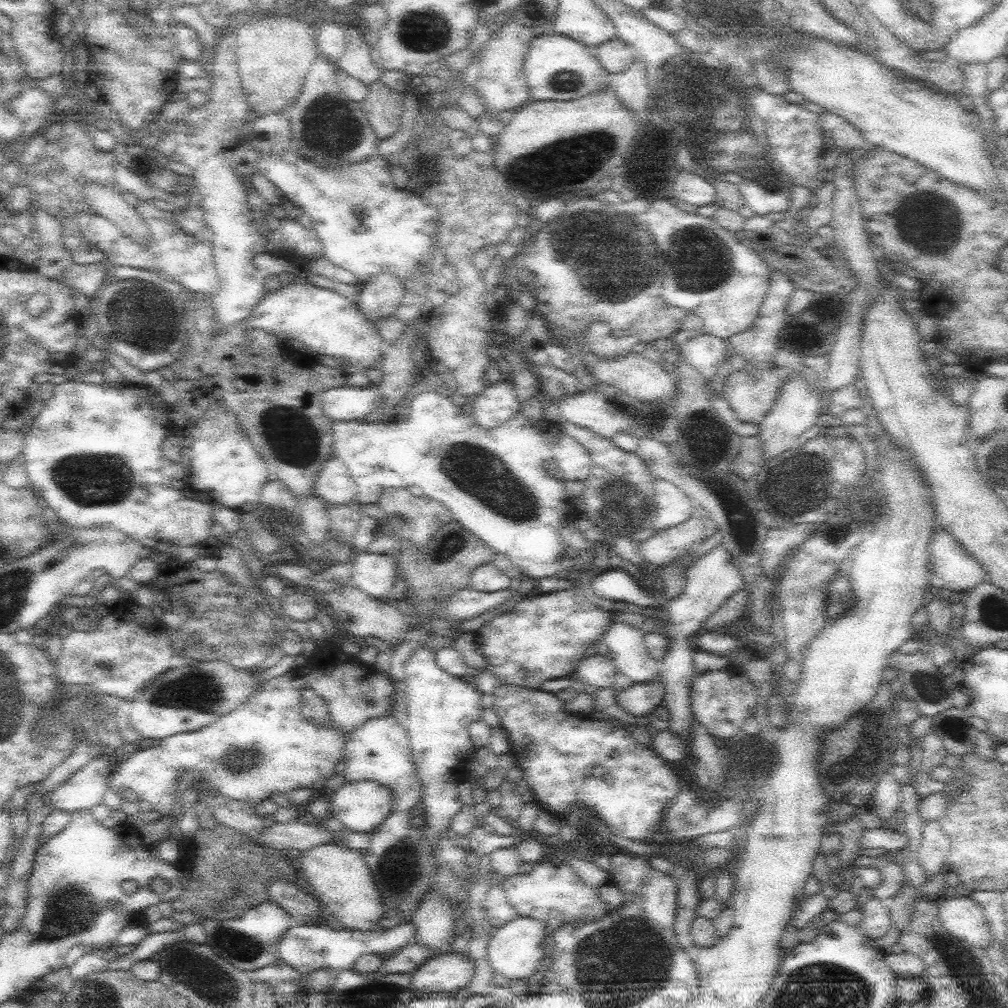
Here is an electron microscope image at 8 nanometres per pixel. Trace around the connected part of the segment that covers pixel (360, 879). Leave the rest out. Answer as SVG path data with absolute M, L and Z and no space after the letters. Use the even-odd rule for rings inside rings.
M338 842L320 844L316 848L302 850L302 855L297 857L295 864L307 876L308 884L322 906L324 918L339 922L342 928L348 930L372 932L377 928L385 908L362 850L352 849Z

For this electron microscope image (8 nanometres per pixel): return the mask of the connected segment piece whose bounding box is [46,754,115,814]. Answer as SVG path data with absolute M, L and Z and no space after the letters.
M105 754L90 760L46 798L46 805L50 805L52 811L64 810L73 814L91 810L103 803L114 769L113 762Z

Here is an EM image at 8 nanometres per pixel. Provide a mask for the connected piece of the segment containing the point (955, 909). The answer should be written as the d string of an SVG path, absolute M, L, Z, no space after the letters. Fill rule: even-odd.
M957 897L944 900L939 905L938 916L942 926L956 938L975 947L987 949L993 932L984 908L971 897Z

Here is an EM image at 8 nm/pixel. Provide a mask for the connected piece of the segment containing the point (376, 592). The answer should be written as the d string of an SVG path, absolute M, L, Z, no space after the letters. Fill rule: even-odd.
M358 554L352 568L352 582L376 599L384 600L393 592L397 562L380 554Z

